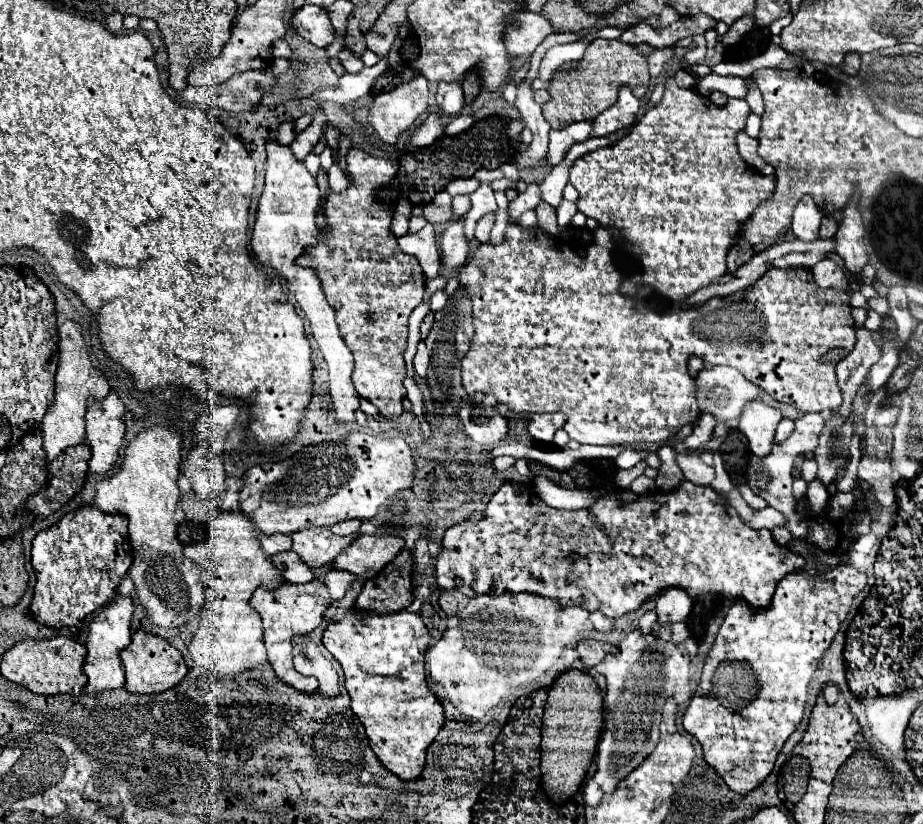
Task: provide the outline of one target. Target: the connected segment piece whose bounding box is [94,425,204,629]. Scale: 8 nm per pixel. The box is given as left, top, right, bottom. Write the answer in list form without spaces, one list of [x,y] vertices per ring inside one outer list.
[[[158,425],[158,427],[146,429],[144,433],[136,435],[136,439],[132,439],[130,445],[126,447],[120,469],[114,475],[106,475],[104,479],[96,483],[96,499],[94,499],[94,505],[104,513],[126,513],[128,515],[130,545],[134,549],[130,577],[136,583],[136,593],[140,597],[140,603],[148,611],[148,619],[162,629],[176,629],[188,623],[204,603],[202,569],[194,561],[188,561],[182,555],[182,543],[178,541],[178,521],[174,517],[181,496],[177,486],[180,461],[176,465],[176,455],[180,457],[182,441],[184,441],[182,431],[170,425]]]

